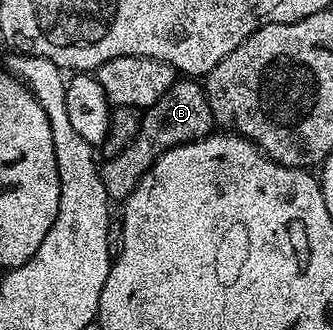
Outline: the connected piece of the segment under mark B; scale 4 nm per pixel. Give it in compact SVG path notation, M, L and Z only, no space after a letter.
M175 80L172 88L168 88L168 92L164 92L156 104L145 107L135 139L118 156L101 163L102 179L108 196L112 200L124 200L160 155L177 146L207 138L215 126L214 117L208 108L205 85L198 80Z

